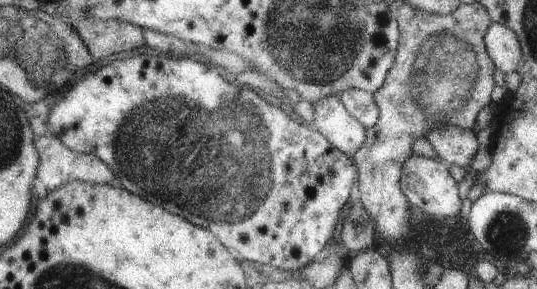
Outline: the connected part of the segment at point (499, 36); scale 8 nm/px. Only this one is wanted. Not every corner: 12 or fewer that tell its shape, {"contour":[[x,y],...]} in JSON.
{"contour":[[491,22],[483,37],[492,65],[517,72],[521,46],[509,27]]}

